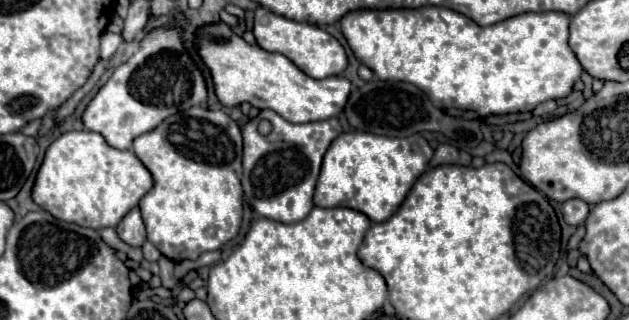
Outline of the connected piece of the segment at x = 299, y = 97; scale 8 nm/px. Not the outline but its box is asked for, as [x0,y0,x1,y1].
[196,22,350,124]

